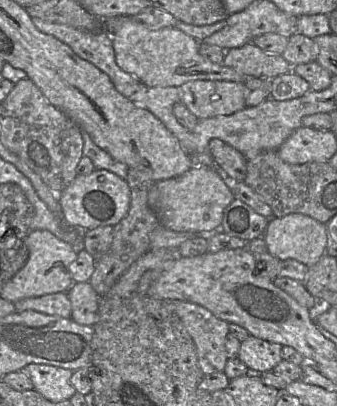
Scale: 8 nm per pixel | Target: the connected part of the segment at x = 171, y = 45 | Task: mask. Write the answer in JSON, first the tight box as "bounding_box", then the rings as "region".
{"bounding_box":[111,21,252,87],"region":[[[126,21],[111,38],[117,65],[149,87],[178,87],[193,80],[223,80],[244,83],[246,78],[252,77],[243,76],[230,67],[218,65],[204,58],[198,51],[199,42],[177,28],[166,27],[153,30],[142,23]]]}

